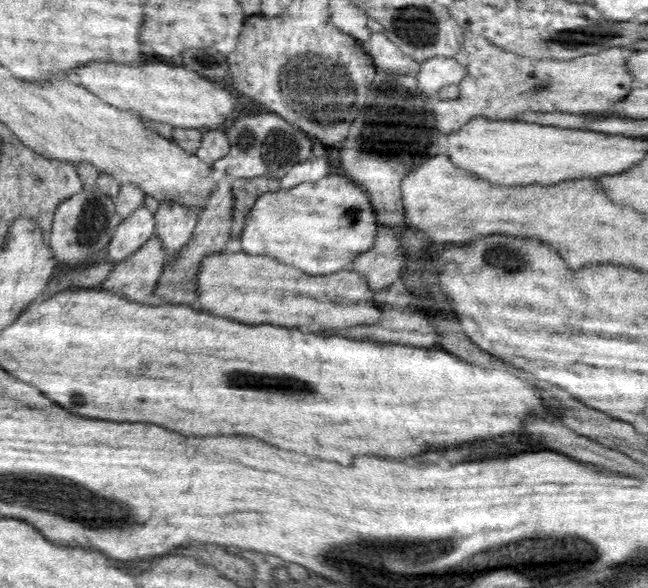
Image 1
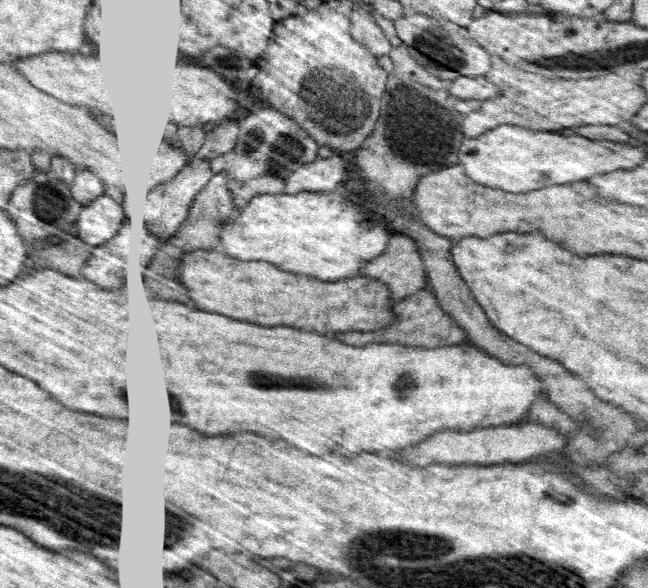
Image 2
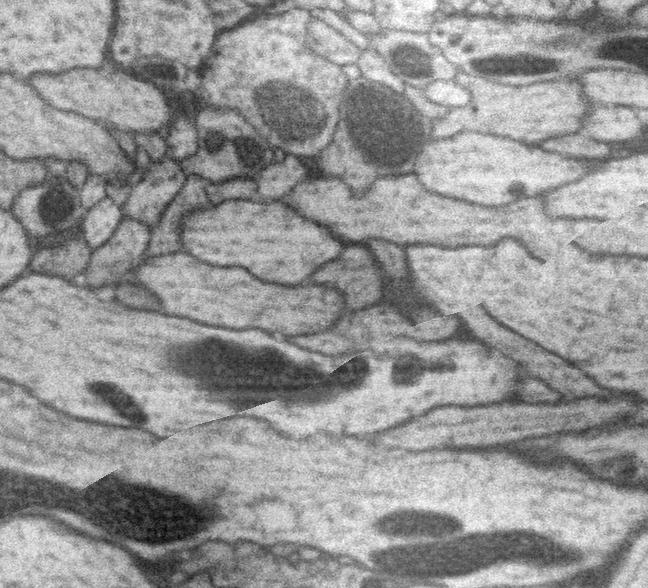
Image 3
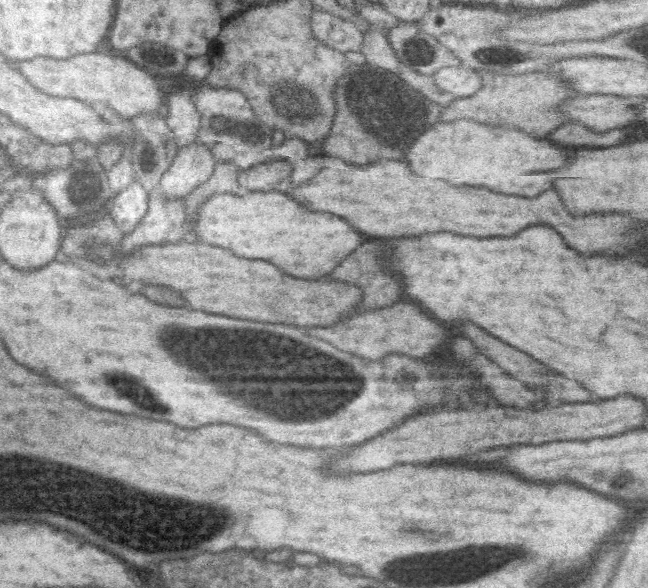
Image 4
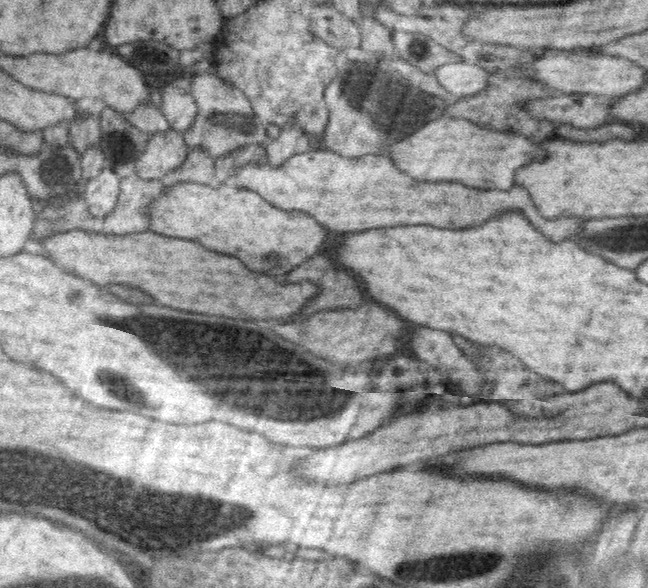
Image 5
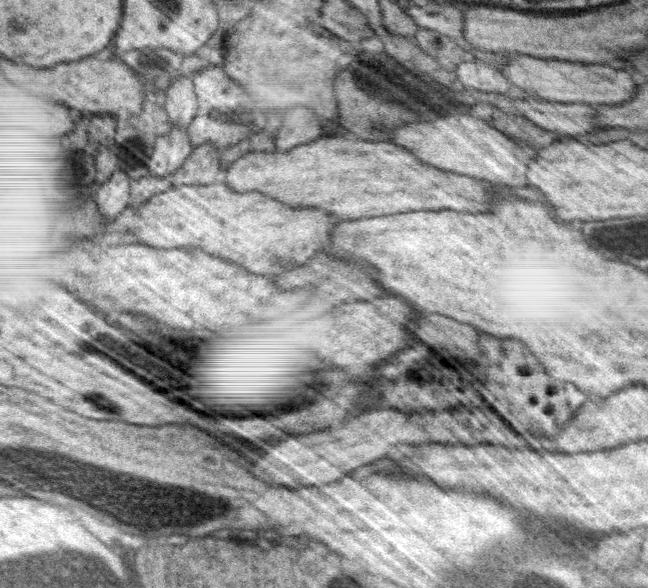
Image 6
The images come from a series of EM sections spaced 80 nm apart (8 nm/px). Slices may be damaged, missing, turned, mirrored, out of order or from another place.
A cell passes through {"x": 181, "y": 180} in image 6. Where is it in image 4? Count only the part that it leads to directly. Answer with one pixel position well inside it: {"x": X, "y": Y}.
{"x": 225, "y": 178}

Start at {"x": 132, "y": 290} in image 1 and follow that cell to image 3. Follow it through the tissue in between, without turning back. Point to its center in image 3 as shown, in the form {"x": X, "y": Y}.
{"x": 110, "y": 265}

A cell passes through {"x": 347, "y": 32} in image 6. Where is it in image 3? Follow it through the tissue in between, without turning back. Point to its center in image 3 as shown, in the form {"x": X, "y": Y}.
{"x": 326, "y": 42}

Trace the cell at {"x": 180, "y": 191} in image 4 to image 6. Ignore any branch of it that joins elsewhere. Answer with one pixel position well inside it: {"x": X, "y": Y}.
{"x": 171, "y": 152}

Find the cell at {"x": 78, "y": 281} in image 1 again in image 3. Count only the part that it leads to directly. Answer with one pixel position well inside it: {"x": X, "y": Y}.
{"x": 68, "y": 260}

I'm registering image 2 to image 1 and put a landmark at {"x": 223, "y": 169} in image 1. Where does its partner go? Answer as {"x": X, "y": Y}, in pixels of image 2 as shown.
{"x": 216, "y": 175}

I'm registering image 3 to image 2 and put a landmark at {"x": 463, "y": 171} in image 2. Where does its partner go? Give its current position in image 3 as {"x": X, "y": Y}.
{"x": 428, "y": 183}

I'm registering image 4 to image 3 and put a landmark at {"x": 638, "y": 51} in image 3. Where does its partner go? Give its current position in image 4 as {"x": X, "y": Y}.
{"x": 641, "y": 40}

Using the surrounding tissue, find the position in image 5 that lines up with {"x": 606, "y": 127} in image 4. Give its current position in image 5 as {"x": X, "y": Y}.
{"x": 604, "y": 127}

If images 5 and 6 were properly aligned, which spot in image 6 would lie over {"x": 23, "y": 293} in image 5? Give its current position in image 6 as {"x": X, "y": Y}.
{"x": 37, "y": 326}

